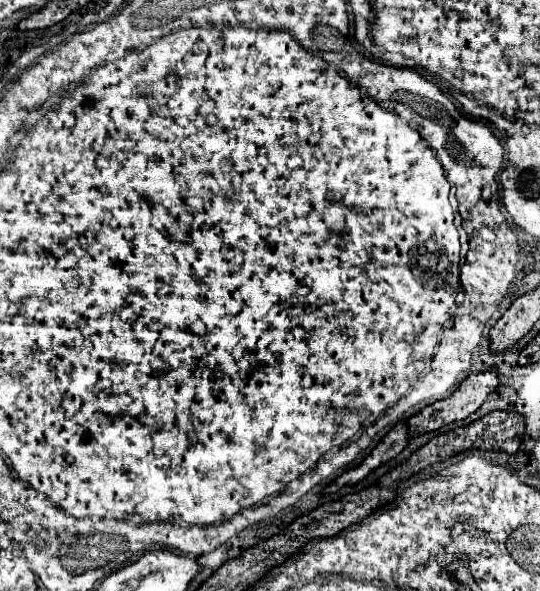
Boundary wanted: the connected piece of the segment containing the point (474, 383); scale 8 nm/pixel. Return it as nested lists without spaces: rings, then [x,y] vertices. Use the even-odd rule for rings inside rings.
[[[491,367],[489,371],[469,375],[447,399],[435,401],[421,413],[413,415],[407,421],[409,433],[421,435],[427,431],[437,431],[453,421],[469,417],[483,405],[487,395],[495,391],[497,385],[499,385],[499,373],[495,367]]]

